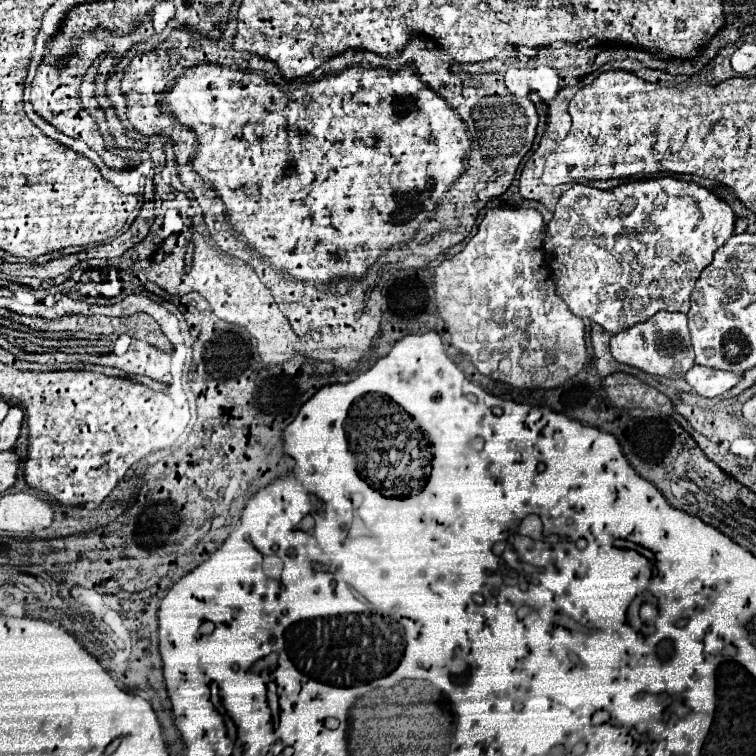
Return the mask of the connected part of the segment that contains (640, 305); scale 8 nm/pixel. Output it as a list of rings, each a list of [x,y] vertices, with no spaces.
[[[664,176],[664,178],[648,178],[648,180],[636,180],[636,182],[628,182],[628,184],[620,184],[612,190],[598,190],[586,184],[572,184],[570,190],[566,190],[554,210],[552,220],[546,226],[546,238],[544,238],[544,260],[546,266],[552,272],[554,284],[556,284],[556,292],[562,300],[566,300],[566,306],[572,310],[572,314],[580,316],[580,318],[590,318],[592,322],[600,324],[606,332],[618,334],[626,328],[632,328],[638,322],[648,320],[650,316],[654,316],[660,310],[668,310],[668,312],[682,312],[686,314],[690,310],[690,292],[700,276],[700,272],[712,262],[714,252],[734,234],[734,212],[732,208],[720,200],[718,196],[714,196],[712,192],[708,192],[706,188],[694,184],[694,182],[684,182],[684,180],[676,180],[672,176]]]

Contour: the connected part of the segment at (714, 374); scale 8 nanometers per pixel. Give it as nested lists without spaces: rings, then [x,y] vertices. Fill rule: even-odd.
[[[692,366],[684,380],[692,386],[694,392],[698,392],[700,396],[706,398],[714,398],[714,396],[722,396],[726,394],[732,386],[738,384],[740,376],[734,372],[720,372],[714,368],[706,368],[706,366]]]

